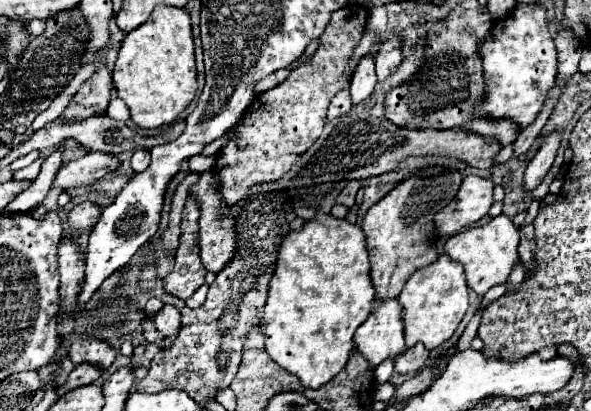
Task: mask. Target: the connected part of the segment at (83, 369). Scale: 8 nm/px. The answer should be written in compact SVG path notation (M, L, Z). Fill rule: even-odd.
M90 362L76 364L74 370L70 372L66 384L58 386L58 394L66 394L68 390L74 390L74 388L80 388L80 386L88 386L100 376L102 376L102 370L98 370L98 366L90 366Z

